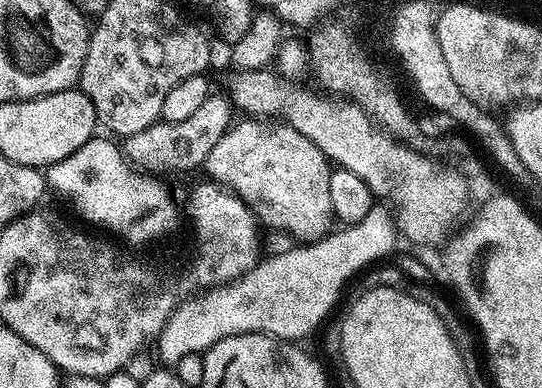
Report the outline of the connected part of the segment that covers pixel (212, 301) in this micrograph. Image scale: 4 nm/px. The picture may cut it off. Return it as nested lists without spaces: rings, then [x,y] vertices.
[[[380,205],[371,209],[364,221],[351,223],[338,230],[342,231],[331,230],[321,239],[295,245],[288,253],[263,258],[257,266],[234,282],[219,285],[180,303],[174,308],[162,332],[158,334],[156,348],[158,347],[158,359],[162,362],[159,364],[163,368],[172,369],[178,364],[180,357],[188,357],[188,353],[205,353],[224,337],[233,335],[273,335],[275,339],[302,341],[298,339],[312,334],[337,305],[346,282],[354,274],[357,276],[371,265],[385,260],[382,258],[394,247],[394,235],[396,239],[396,224],[391,212]]]

